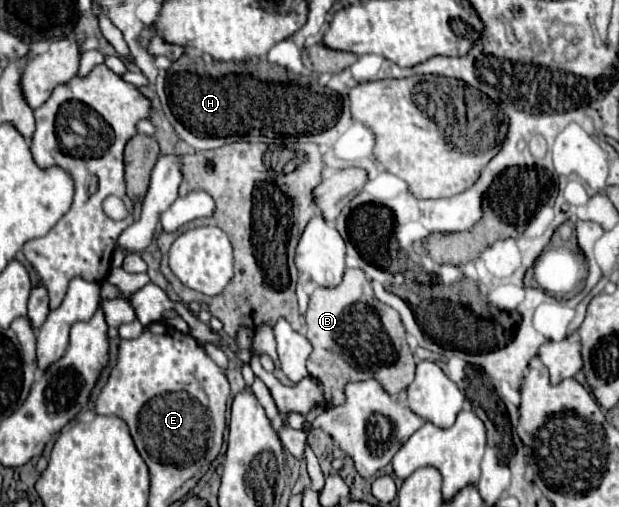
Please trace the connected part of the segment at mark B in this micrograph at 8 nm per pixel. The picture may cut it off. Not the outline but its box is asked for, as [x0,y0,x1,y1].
[305,269,415,405]

